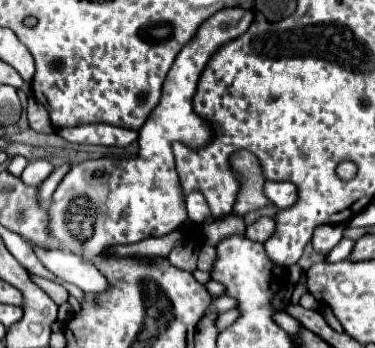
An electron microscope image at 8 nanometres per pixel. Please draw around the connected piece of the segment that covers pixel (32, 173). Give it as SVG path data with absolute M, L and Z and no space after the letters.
M37 159L37 161L31 161L29 167L25 167L21 179L23 179L25 183L29 183L29 185L41 185L41 183L51 175L53 169L55 169L55 167L53 167L49 161Z

